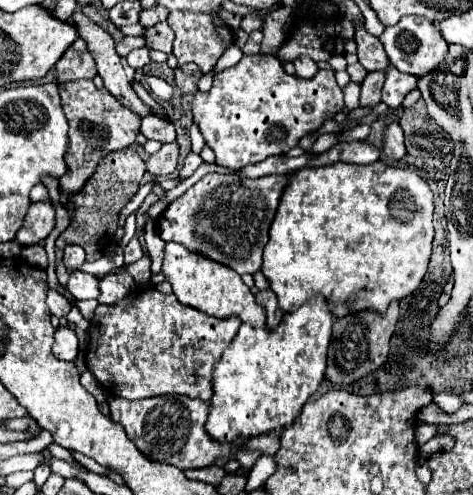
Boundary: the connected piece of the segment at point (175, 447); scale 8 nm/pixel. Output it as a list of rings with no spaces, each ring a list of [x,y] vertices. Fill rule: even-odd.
[[[163,395],[141,401],[109,397],[107,403],[111,409],[111,419],[123,425],[125,433],[145,457],[159,463],[175,465],[183,471],[215,465],[217,459],[237,453],[247,443],[247,439],[237,439],[237,443],[217,443],[217,439],[209,439],[209,433],[205,431],[209,405],[199,399],[191,399],[185,395]]]

